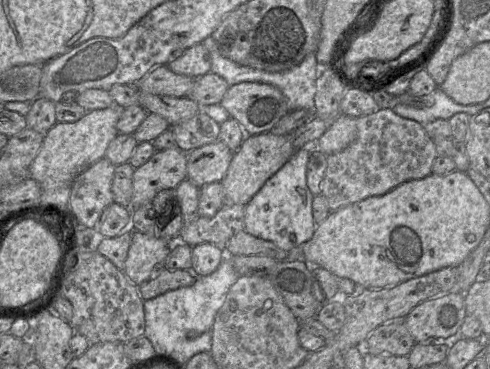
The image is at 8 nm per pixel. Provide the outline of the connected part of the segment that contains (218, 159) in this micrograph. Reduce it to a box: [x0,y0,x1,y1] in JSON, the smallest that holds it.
[186,140,234,188]

